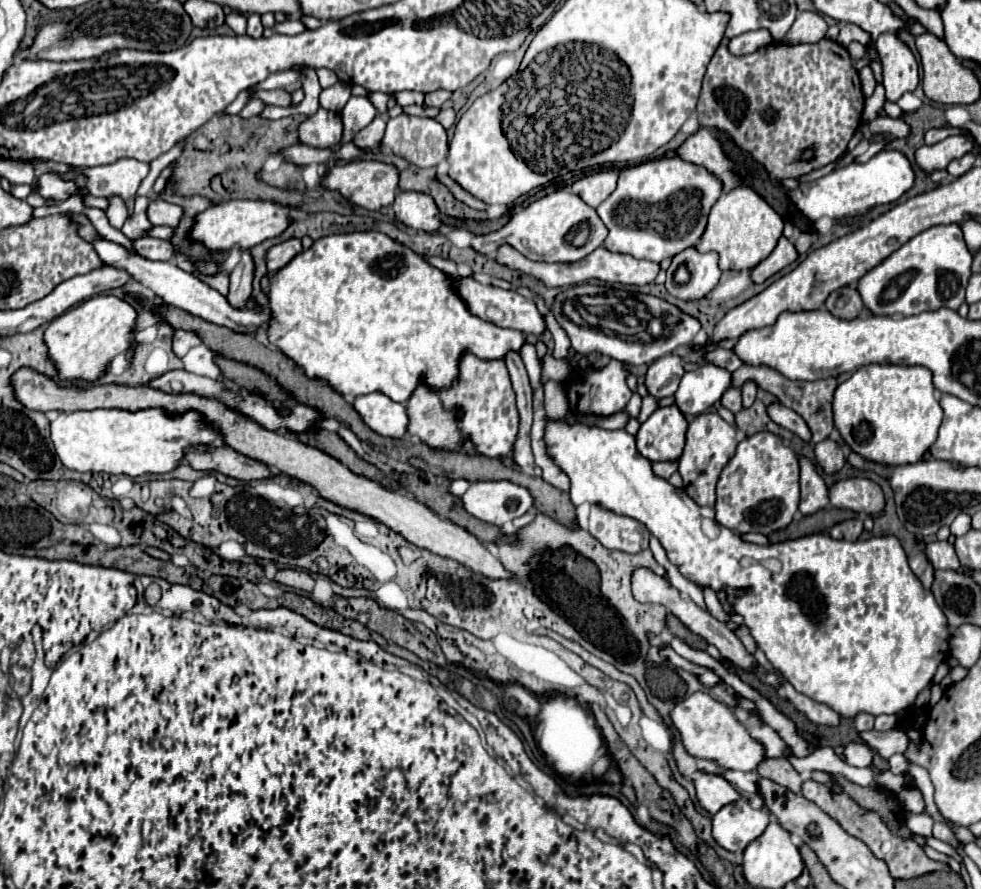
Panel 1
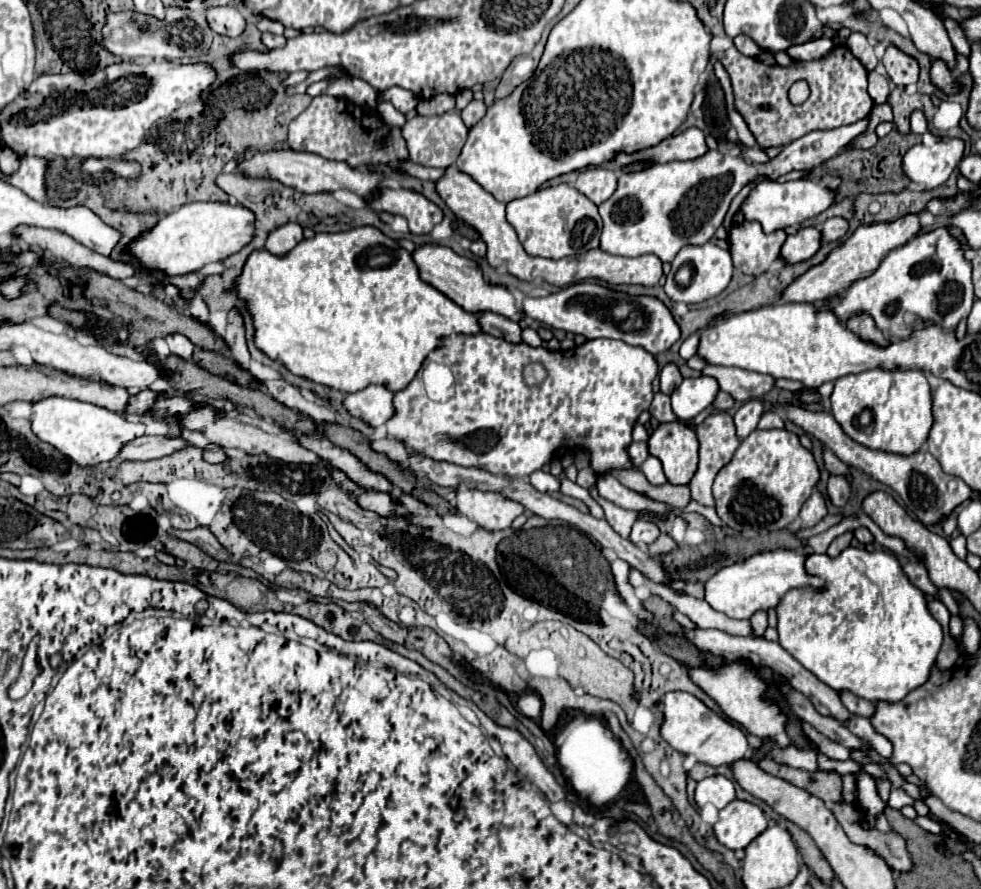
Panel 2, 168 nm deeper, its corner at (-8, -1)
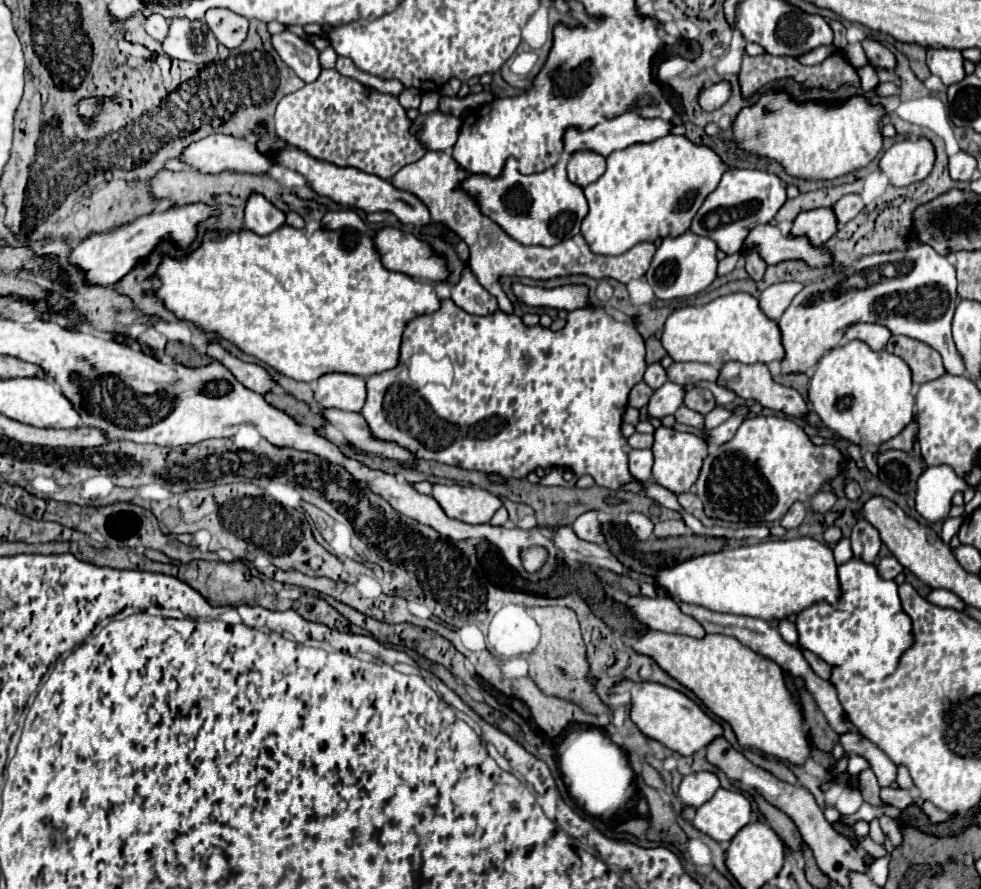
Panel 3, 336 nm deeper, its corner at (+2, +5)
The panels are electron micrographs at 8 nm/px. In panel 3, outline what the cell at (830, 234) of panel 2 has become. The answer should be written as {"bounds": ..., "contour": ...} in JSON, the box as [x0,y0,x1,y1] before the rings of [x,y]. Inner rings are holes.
{"bounds":[833,194,863,226],"contour":[[[853,194],[843,196],[843,198],[833,206],[837,224],[839,224],[839,226],[847,224],[851,218],[857,216],[857,212],[861,212],[861,208],[863,208],[863,200],[861,200],[861,196],[853,196]]]}

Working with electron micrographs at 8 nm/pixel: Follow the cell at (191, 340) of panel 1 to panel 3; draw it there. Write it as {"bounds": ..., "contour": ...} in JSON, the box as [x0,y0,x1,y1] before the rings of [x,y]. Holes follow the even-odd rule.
{"bounds":[137,328,167,352],"contour":[[[149,328],[147,332],[143,332],[143,334],[137,338],[137,342],[139,342],[139,344],[147,344],[147,346],[153,348],[155,352],[163,352],[163,350],[165,350],[165,344],[167,344],[167,338],[165,338],[161,332],[157,332],[155,328]]]}

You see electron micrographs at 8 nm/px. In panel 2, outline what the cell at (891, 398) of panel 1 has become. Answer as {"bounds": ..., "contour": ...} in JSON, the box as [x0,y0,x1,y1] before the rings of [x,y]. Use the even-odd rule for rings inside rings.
{"bounds":[831,368,931,454],"contour":[[[873,368],[861,374],[837,378],[831,392],[831,414],[843,432],[873,450],[913,454],[927,440],[931,416],[931,386],[921,370]]]}

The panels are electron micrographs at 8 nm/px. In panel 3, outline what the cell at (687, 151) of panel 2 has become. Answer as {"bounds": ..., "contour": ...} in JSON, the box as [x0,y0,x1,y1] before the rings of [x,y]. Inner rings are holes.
{"bounds":[565,112,673,158],"contour":[[[627,112],[625,116],[619,116],[617,120],[607,120],[607,122],[597,124],[589,132],[577,132],[575,128],[569,128],[569,132],[565,134],[565,150],[569,154],[581,152],[581,150],[591,150],[591,152],[597,152],[603,158],[607,158],[611,152],[625,150],[629,146],[641,146],[641,144],[651,144],[655,140],[661,140],[671,134],[671,128],[673,128],[673,122],[669,122],[669,120],[643,118],[639,112]]]}

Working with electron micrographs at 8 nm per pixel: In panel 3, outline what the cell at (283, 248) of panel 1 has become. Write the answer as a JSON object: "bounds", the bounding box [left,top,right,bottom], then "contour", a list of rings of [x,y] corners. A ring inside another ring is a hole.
{"bounds":[245,194,285,236],"contour":[[[253,194],[247,200],[245,208],[245,228],[259,234],[267,236],[281,228],[285,224],[285,214],[277,210],[273,204],[269,204],[261,194]]]}

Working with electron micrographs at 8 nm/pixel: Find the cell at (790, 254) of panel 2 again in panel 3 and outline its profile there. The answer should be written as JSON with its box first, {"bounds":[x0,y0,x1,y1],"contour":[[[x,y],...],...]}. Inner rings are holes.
{"bounds":[791,208,837,246],"contour":[[[817,208],[801,212],[791,228],[791,236],[807,238],[809,244],[821,246],[827,242],[837,230],[837,220],[831,208]]]}

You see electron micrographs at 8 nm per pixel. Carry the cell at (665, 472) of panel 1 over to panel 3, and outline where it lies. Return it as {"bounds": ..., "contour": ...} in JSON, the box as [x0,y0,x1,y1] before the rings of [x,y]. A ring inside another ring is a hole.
{"bounds":[629,450,653,482],"contour":[[[631,450],[629,452],[629,472],[635,480],[647,482],[651,480],[653,468],[653,452],[651,450]]]}

